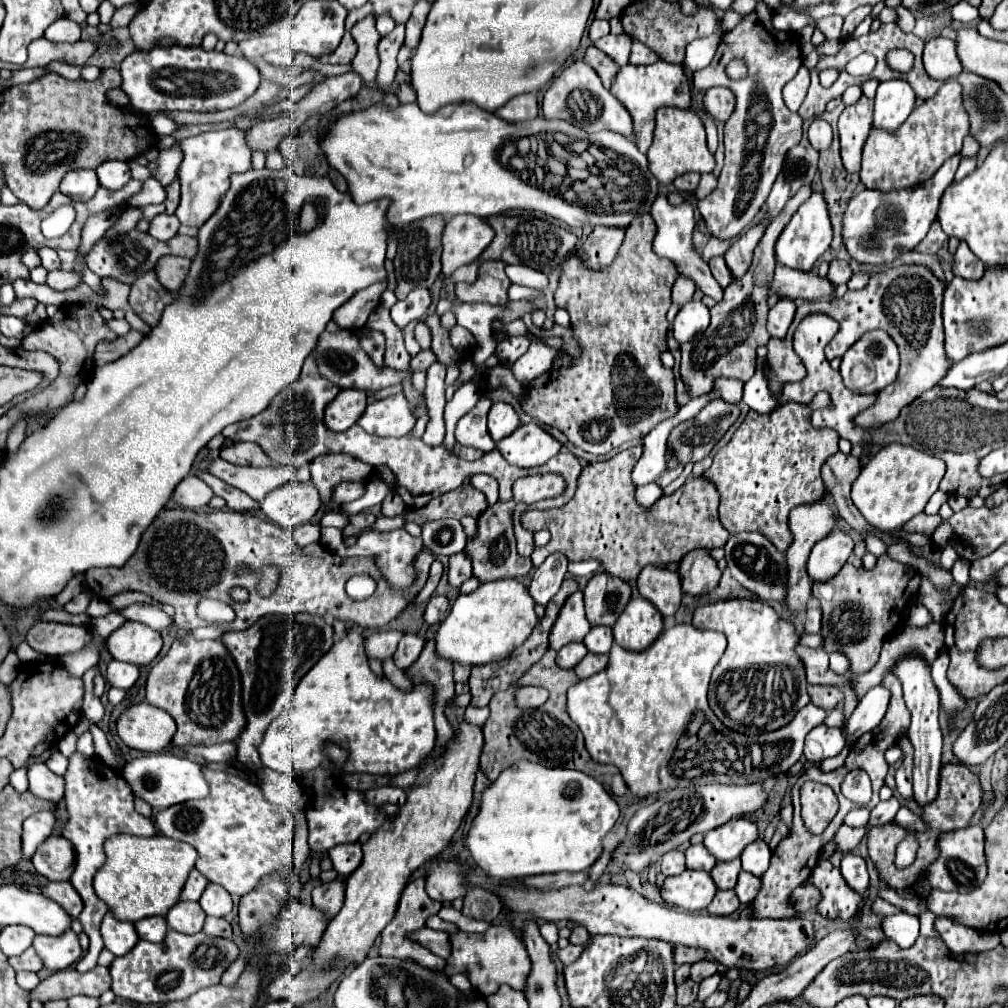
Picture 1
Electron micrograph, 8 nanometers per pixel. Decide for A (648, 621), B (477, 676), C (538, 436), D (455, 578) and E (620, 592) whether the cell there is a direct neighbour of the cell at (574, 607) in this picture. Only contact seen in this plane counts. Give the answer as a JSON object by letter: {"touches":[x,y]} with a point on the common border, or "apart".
{"A":"apart","B":{"touches":[557,616]},"C":"apart","D":"apart","E":{"touches":[585,610]}}

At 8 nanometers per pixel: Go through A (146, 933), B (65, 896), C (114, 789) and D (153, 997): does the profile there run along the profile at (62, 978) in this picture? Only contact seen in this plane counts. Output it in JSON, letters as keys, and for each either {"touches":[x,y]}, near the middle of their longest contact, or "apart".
{"A":"apart","B":"apart","C":{"touches":[83,972]},"D":{"touches":[110,978]}}

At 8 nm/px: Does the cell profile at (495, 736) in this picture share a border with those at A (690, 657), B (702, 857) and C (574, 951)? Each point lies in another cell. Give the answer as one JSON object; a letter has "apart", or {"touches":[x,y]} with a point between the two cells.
{"A":{"touches":[580,729]},"B":"apart","C":"apart"}

